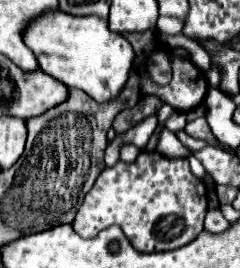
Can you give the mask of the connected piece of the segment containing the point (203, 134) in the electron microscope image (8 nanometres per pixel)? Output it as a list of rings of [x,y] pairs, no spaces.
[[[200,117],[200,119],[192,121],[192,123],[188,123],[188,125],[186,125],[186,133],[192,135],[192,137],[200,137],[202,141],[208,141],[210,147],[222,149],[222,147],[220,147],[220,141],[212,135],[212,131],[210,131],[210,127],[208,127],[208,123],[206,123],[204,117]]]

